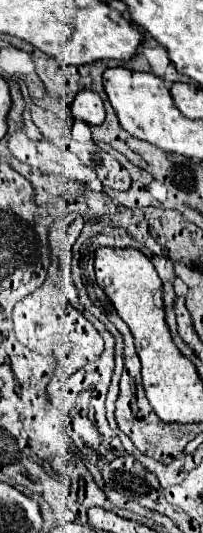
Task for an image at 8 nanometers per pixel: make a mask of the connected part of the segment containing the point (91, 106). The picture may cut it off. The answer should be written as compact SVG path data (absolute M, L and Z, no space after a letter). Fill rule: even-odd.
M80 91L72 103L72 115L86 125L98 125L106 117L104 103L94 91Z

